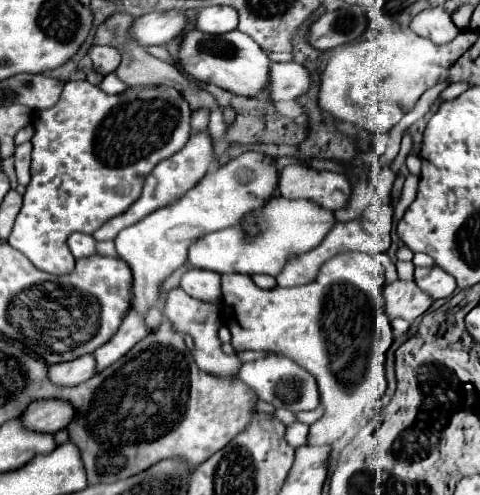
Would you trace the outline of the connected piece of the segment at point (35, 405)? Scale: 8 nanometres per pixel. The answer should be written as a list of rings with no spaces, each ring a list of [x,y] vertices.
[[[33,401],[21,415],[25,429],[33,433],[57,433],[65,429],[75,413],[63,401]]]

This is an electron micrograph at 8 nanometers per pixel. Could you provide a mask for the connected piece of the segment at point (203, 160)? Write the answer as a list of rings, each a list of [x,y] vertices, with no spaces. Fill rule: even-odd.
[[[199,133],[199,135],[193,135],[187,145],[175,153],[173,157],[161,161],[153,171],[151,175],[145,179],[145,185],[143,185],[143,193],[141,197],[123,213],[123,215],[117,215],[111,219],[111,227],[113,231],[121,231],[137,221],[141,221],[143,217],[147,217],[149,213],[161,209],[161,207],[167,207],[171,203],[175,203],[179,197],[183,197],[189,189],[193,189],[205,175],[209,163],[213,161],[213,143],[211,143],[211,137],[207,133]]]

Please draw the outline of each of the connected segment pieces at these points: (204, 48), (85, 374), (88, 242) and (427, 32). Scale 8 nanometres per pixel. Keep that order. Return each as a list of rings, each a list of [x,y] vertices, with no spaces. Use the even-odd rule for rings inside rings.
[[[197,29],[185,33],[179,49],[179,63],[181,63],[181,69],[193,79],[219,85],[221,89],[227,89],[235,95],[267,97],[269,93],[269,81],[271,81],[269,55],[259,45],[255,45],[255,41],[249,35],[239,33],[237,29],[223,35],[209,35]]]
[[[87,355],[87,357],[67,361],[67,363],[51,365],[47,375],[49,375],[49,381],[59,387],[79,385],[95,375],[95,359],[93,359],[93,355]]]
[[[71,233],[67,239],[67,245],[77,259],[89,257],[91,253],[97,253],[95,251],[95,239],[91,235],[85,235],[85,233]]]
[[[429,7],[411,21],[411,29],[435,43],[447,43],[459,33],[445,7]]]

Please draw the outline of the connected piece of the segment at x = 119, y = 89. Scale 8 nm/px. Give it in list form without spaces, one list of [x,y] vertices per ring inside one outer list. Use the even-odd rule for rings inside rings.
[[[109,73],[109,75],[105,75],[103,77],[103,81],[97,85],[101,91],[105,91],[105,93],[123,93],[125,89],[127,89],[127,85],[123,85],[123,81],[119,81],[113,73]]]

